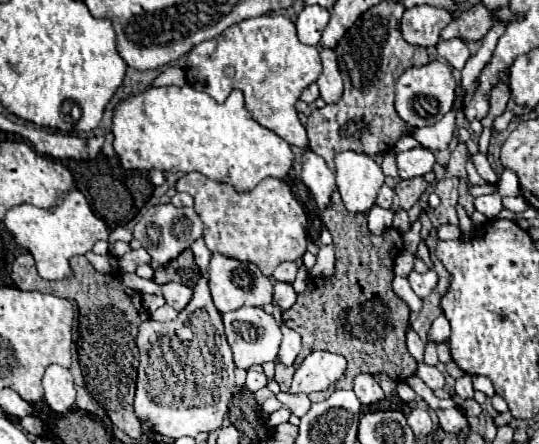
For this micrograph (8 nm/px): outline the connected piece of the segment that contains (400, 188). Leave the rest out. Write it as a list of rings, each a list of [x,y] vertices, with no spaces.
[[[418,177],[418,179],[408,179],[408,181],[400,181],[396,187],[394,187],[394,203],[392,203],[392,211],[408,211],[418,199],[420,195],[426,191],[428,183],[424,181],[424,177]]]

